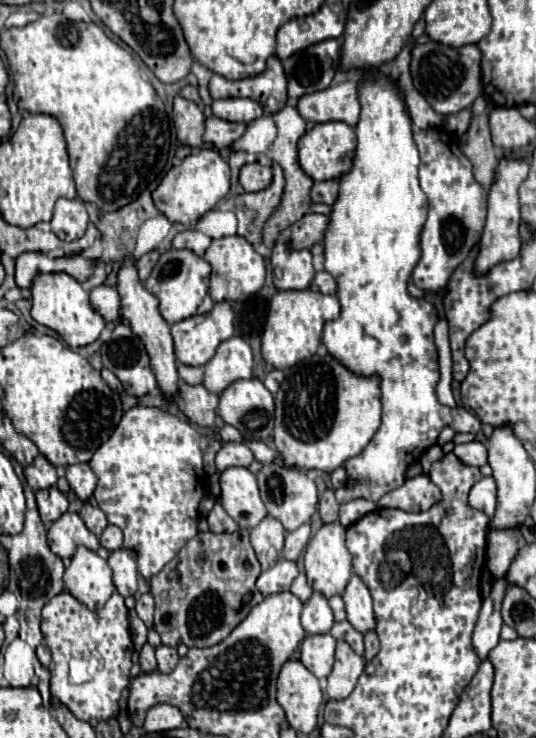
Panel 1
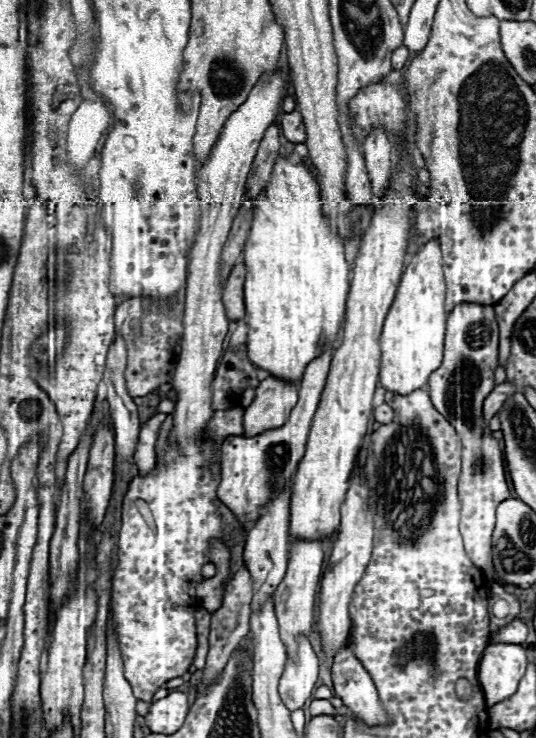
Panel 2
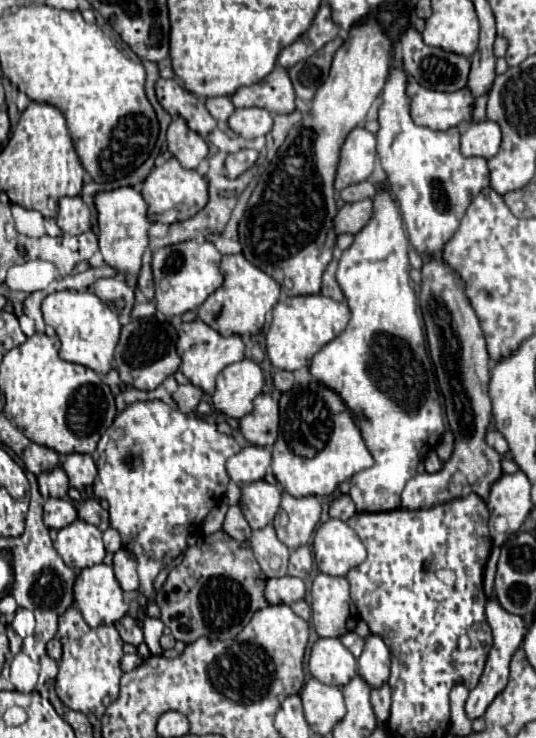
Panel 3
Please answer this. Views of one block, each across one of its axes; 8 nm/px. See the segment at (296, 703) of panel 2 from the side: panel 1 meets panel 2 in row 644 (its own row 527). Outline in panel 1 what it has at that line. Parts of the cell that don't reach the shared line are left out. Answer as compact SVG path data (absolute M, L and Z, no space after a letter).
M302 524L298 530L288 532L286 534L286 542L284 542L284 550L282 556L286 560L298 560L298 556L302 554L304 546L310 540L310 524Z

